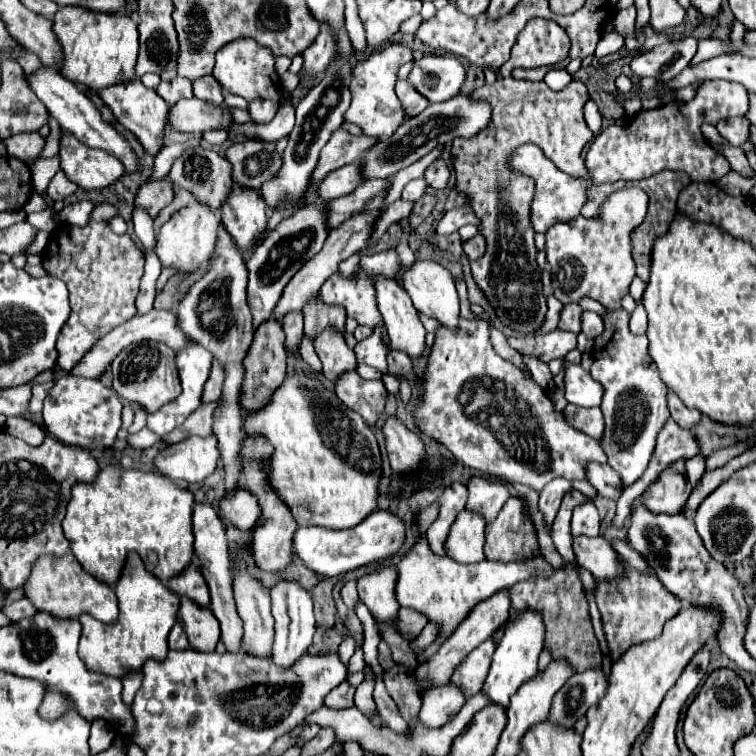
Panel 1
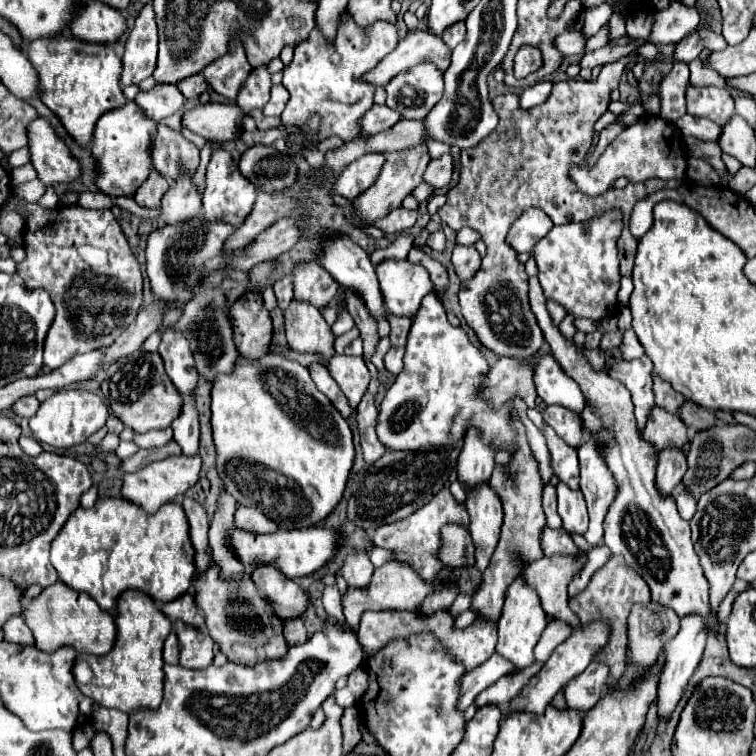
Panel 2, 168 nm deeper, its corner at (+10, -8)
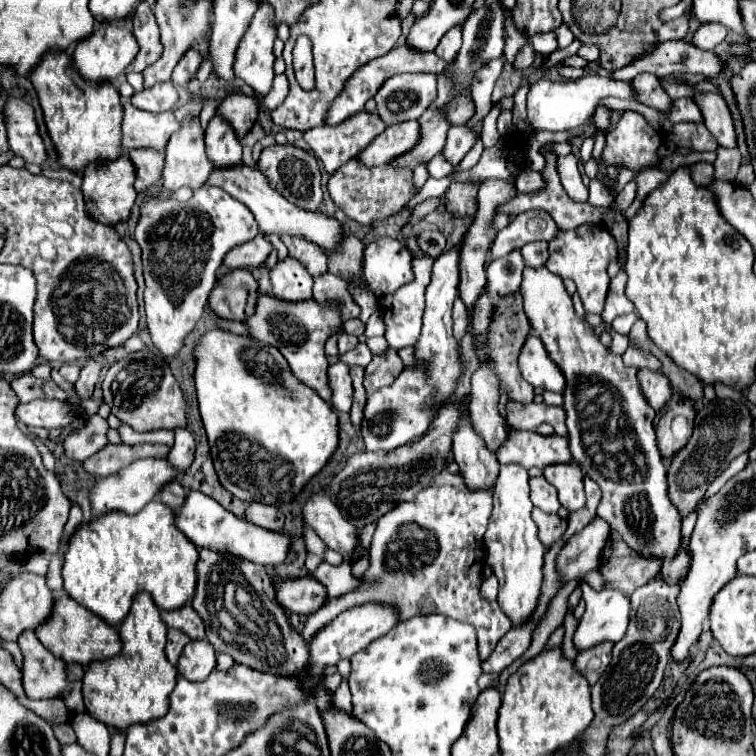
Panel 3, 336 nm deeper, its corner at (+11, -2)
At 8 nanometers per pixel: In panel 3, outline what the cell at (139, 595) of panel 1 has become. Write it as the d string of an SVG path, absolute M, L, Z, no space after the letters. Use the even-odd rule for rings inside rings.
M147 592L133 600L119 634L123 638L121 654L107 662L89 664L83 676L83 702L89 716L109 728L127 732L133 724L147 724L169 712L169 694L177 684L177 668L165 658L167 626L161 622L159 610Z

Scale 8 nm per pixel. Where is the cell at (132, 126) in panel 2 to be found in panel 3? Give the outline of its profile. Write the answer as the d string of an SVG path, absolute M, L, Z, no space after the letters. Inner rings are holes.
M121 154L121 158L115 162L101 162L101 164L87 166L83 172L83 184L81 184L87 214L95 222L103 222L107 226L117 226L119 222L125 222L137 198L133 180L135 180L135 168L127 154Z

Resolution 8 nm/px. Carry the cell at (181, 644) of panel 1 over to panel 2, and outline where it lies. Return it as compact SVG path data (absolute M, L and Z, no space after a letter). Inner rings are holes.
M170 632L164 642L164 662L178 664L178 638L174 632Z

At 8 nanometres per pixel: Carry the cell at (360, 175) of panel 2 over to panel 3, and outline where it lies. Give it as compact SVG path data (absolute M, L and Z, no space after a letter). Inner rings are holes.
M401 122L397 126L389 126L359 154L359 160L365 166L389 164L397 156L413 150L415 142L419 142L419 136L419 122Z

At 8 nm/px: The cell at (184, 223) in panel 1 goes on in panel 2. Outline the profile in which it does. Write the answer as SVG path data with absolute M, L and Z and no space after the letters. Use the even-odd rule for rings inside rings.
M190 176L178 178L172 188L162 196L162 214L158 216L160 226L164 224L182 224L198 216L202 210L200 192L190 184Z

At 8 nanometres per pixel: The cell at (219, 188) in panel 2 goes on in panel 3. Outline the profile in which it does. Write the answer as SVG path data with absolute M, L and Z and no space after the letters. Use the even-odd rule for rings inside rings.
M213 116L205 130L207 156L213 160L215 168L235 166L241 162L241 144L235 130L221 116Z

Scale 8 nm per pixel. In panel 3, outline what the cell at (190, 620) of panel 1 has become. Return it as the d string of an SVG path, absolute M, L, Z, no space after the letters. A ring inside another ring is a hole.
M193 640L183 648L177 670L189 682L203 682L215 670L215 650L207 640Z

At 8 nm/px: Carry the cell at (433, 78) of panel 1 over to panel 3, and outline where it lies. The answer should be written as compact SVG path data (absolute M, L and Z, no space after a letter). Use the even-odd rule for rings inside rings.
M397 74L383 82L375 94L377 114L385 126L417 120L437 96L435 74Z

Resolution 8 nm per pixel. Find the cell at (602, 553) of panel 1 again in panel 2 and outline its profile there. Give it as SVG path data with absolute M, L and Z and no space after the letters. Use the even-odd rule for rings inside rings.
M548 526L542 530L542 550L546 556L554 556L554 554L578 556L578 552L580 552L580 548L574 544L570 534L564 532L564 528L552 530Z

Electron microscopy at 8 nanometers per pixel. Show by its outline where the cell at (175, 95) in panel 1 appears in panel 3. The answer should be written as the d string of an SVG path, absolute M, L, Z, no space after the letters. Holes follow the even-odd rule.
M171 82L157 84L153 88L135 92L131 98L131 104L147 112L167 112L167 110L173 110L177 104L177 90L173 88Z

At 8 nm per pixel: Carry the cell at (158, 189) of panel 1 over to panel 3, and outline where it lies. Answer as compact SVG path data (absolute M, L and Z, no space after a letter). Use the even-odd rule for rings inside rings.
M141 148L141 150L129 150L129 160L133 162L137 170L135 190L145 190L159 182L161 170L163 170L163 154L157 150Z

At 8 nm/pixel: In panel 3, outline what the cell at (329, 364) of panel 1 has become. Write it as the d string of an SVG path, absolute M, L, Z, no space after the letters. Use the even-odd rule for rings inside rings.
M285 258L279 260L271 270L269 278L273 284L273 296L283 298L283 300L305 300L311 298L311 288L313 288L313 278L297 262L297 258Z

